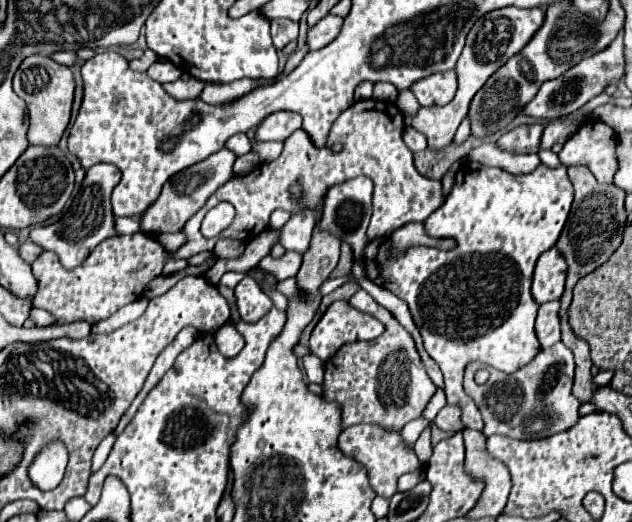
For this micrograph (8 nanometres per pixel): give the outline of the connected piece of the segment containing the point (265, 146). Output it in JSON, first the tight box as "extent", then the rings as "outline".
{"extent":[246,126,282,162],"outline":[[[254,126],[254,128],[250,128],[246,132],[246,136],[248,136],[250,144],[252,144],[252,152],[258,154],[260,162],[272,162],[272,160],[276,160],[280,156],[280,152],[282,152],[282,142],[262,142],[262,140],[256,140],[254,138],[256,132],[258,132],[258,126]]]}

